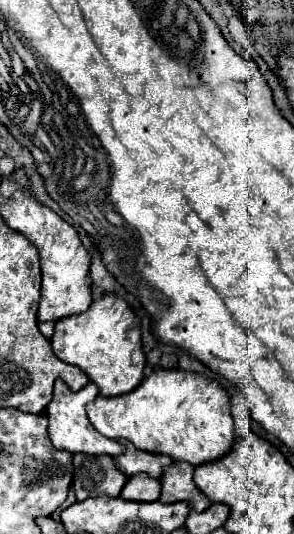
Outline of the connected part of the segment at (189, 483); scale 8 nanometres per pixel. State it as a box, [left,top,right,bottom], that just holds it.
[159,462,211,512]

